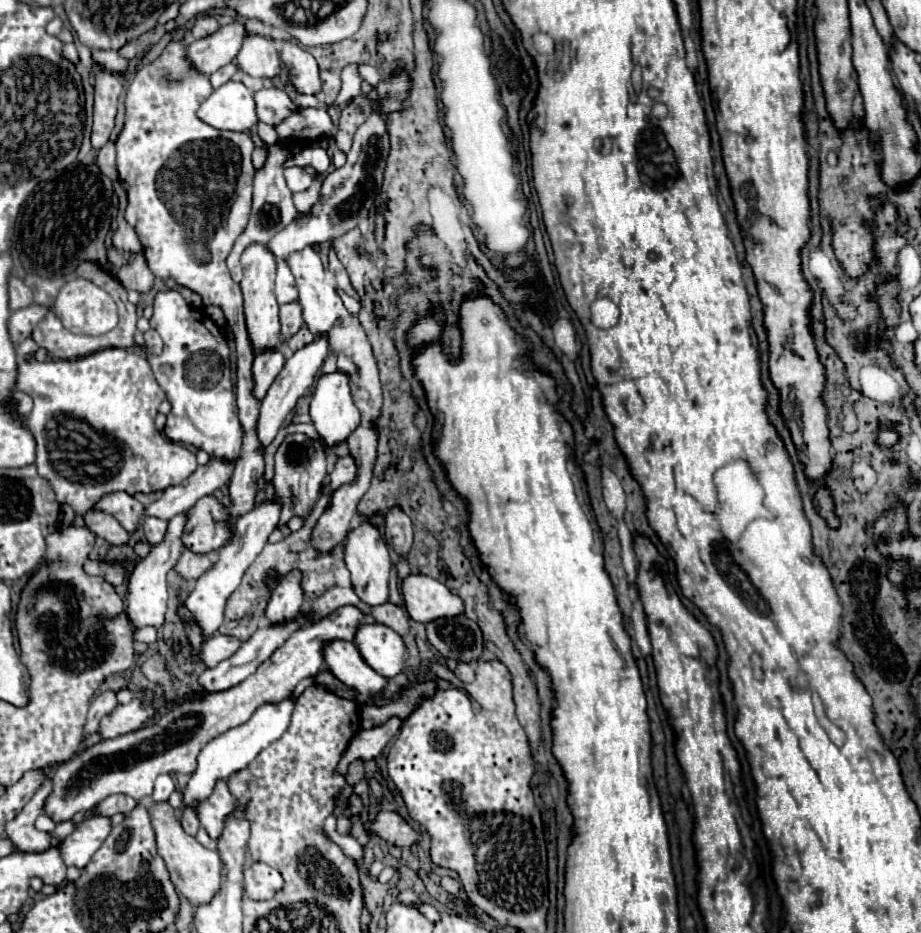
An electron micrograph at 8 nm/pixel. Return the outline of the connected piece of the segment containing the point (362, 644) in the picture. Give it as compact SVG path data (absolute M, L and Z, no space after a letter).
M366 624L356 630L354 644L364 662L386 678L392 678L404 668L406 646L402 638L384 624Z

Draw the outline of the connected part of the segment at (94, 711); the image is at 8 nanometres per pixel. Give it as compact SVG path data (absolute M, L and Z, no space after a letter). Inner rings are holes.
M102 692L100 696L94 698L90 710L88 710L88 718L84 724L84 738L92 736L98 730L100 720L104 718L104 714L110 714L116 708L116 694L114 692Z

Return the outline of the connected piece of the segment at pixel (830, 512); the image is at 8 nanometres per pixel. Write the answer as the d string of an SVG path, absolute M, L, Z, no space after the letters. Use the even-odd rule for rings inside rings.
M818 487L816 493L813 496L813 503L820 514L820 516L825 520L826 524L830 528L838 528L840 521L837 518L834 510L834 501L827 487Z

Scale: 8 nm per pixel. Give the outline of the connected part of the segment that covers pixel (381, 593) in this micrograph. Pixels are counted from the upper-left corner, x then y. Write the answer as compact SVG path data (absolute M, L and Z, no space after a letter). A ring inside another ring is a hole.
M362 522L354 530L350 530L344 542L344 562L352 576L352 588L362 602L366 602L368 606L380 606L388 602L388 580L392 562L388 556L388 546L382 540L378 528L374 528L370 522Z

